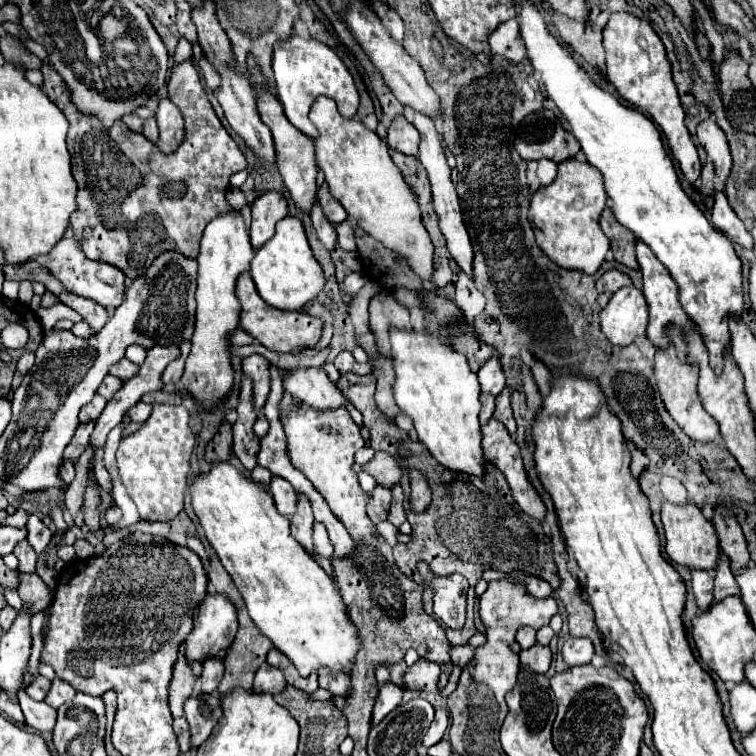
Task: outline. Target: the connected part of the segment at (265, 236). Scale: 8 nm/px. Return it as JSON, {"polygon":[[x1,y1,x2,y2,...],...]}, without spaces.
{"polygon":[[264,193,252,203,252,225,250,225,250,243,254,249,260,249,272,235,274,227,288,213,286,201,280,193]]}

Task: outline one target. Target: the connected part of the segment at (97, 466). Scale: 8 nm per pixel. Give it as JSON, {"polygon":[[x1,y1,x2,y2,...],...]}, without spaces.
{"polygon":[[99,448,96,450,93,458,94,465,94,475,98,481,98,483,110,493,112,493,112,483,110,480,109,473,105,469,104,466,104,448]]}

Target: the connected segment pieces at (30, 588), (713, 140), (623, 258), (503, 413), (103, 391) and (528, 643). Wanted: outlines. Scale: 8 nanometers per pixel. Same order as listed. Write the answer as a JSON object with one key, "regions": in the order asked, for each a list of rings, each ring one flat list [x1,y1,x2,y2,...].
{"regions":[[[22,573,18,593,20,593,22,601,28,601,32,605,30,607,32,613,36,613,40,609,46,609,52,601,52,593,38,573]],[[714,119,700,123,696,129,696,135,698,135,698,141,702,143,702,147,706,149,708,157,712,159,718,179,726,181,732,171,732,157,730,157,726,135,722,133,722,129,716,125]],[[606,207,602,211,602,217,600,217,600,227,602,231,606,231,608,239,612,241,612,251,614,251,614,259,630,269,638,269,638,261,636,261,636,237,630,235,628,229,624,229,614,213]],[[506,387,498,397,496,397,496,411,494,411,494,419,498,419,500,423,506,425,508,433,514,437,516,435,516,421,512,417,512,407,510,407,510,389]],[[106,375,106,379,102,381,102,387,98,387,98,393,104,397,104,399,110,399,120,387,122,387,122,379,118,377,112,377,112,375]],[[529,626,521,627,516,633,516,641,522,649,528,649,536,643,537,631]]]}

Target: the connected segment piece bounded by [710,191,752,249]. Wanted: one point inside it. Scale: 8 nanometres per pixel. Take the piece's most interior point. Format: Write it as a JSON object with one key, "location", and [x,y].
{"location":[723,217]}

